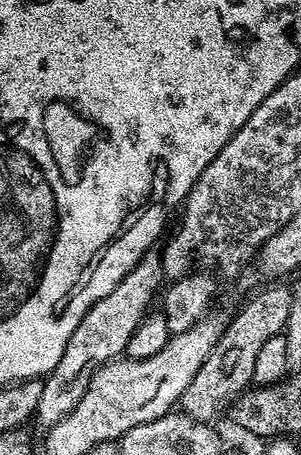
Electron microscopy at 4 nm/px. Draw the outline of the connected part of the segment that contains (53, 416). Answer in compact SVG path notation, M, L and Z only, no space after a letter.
M156 253L143 255L136 268L106 298L95 303L86 313L78 329L74 329L70 341L61 350L62 361L58 361L52 374L43 380L42 397L34 416L34 423L42 431L51 429L65 419L78 405L78 401L86 397L92 372L97 367L103 367L105 363L121 358L127 352L128 342L149 314L148 306L151 305L160 282L165 282L165 279L163 258Z

